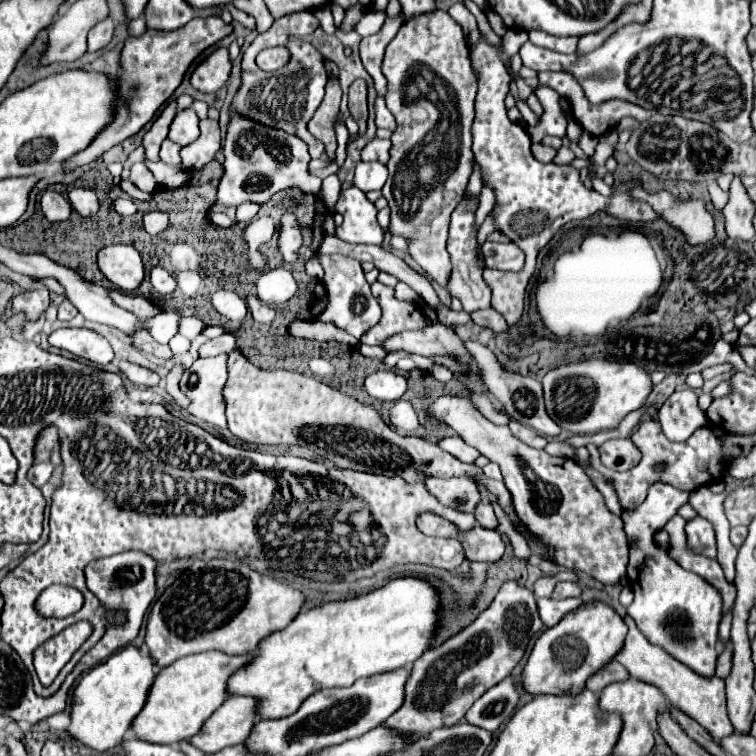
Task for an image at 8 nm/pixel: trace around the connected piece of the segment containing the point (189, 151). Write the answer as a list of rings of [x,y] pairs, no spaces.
[[[206,118],[200,122],[200,138],[180,150],[182,165],[188,170],[200,170],[210,164],[220,150],[220,126],[218,120]]]

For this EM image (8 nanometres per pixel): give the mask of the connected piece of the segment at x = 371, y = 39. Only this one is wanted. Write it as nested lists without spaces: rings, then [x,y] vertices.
[[[394,16],[394,18],[386,18],[382,30],[374,36],[368,36],[368,38],[362,38],[360,42],[360,58],[362,58],[362,64],[366,68],[366,72],[372,76],[374,80],[374,88],[380,96],[384,96],[386,92],[386,78],[380,70],[382,66],[382,58],[384,58],[384,48],[388,46],[388,42],[394,38],[394,34],[398,32],[398,28],[402,26],[404,22],[404,16]]]

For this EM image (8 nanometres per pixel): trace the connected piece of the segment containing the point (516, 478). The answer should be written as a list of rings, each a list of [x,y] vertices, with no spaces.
[[[440,396],[430,404],[428,412],[450,426],[466,444],[478,448],[482,456],[500,466],[518,518],[532,534],[542,536],[546,544],[554,546],[552,558],[556,564],[570,570],[582,570],[604,584],[616,584],[620,576],[626,574],[628,542],[622,520],[608,510],[604,496],[592,486],[574,460],[554,458],[544,450],[526,446],[512,436],[508,426],[496,426],[486,420],[468,398]]]

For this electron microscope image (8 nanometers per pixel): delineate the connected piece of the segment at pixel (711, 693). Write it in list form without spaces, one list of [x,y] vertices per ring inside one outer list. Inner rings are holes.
[[[624,616],[624,622],[628,626],[628,636],[624,642],[622,652],[616,656],[616,660],[630,672],[630,676],[638,680],[646,680],[648,684],[654,684],[656,688],[662,690],[666,700],[686,712],[690,718],[694,718],[700,726],[704,726],[710,736],[724,738],[734,732],[728,714],[726,714],[726,696],[724,696],[724,682],[718,676],[698,676],[696,672],[690,672],[682,662],[674,660],[668,652],[664,652],[660,646],[652,646],[644,634],[636,628],[634,620],[630,616]]]

